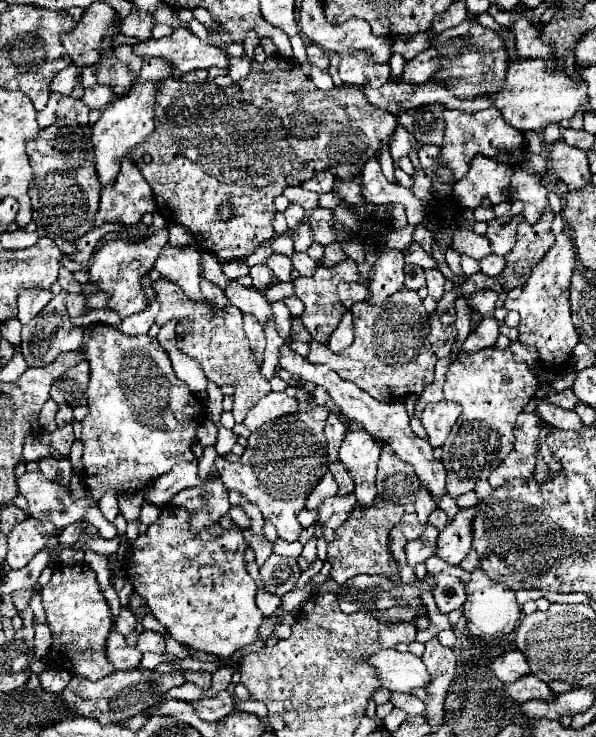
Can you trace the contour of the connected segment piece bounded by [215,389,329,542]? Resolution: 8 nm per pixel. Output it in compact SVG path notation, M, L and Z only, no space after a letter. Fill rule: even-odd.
M303 389L297 392L296 398L299 399L297 414L267 422L261 430L255 430L247 440L245 454L237 462L227 462L221 456L215 460L227 490L237 490L249 502L257 504L263 518L271 522L277 528L279 538L287 542L295 542L303 532L297 514L305 508L307 496L315 490L329 464L323 434L329 410L313 402L313 395Z

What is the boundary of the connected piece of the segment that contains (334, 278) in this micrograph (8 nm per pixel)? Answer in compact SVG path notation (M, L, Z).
M345 258L345 262L333 266L333 268L327 268L327 266L317 266L315 274L313 276L299 276L297 280L293 280L293 290L295 296L303 302L305 306L305 312L299 316L303 326L311 332L313 340L317 342L327 342L331 332L337 328L341 316L345 314L345 306L341 306L339 298L337 298L337 282L345 280L345 282L357 282L359 278L359 272L357 272L357 264L351 260L351 258Z

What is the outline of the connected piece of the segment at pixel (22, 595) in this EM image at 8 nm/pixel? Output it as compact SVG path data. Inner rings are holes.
M17 590L17 592L13 592L11 594L11 598L13 598L13 604L15 604L15 608L17 608L17 612L23 612L23 610L27 610L27 606L29 606L29 600L31 600L31 596L35 594L35 590Z

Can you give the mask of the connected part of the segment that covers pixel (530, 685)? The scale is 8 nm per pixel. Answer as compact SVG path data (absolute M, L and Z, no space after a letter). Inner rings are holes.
M525 674L515 682L505 684L505 692L515 700L515 702L525 702L525 700L553 700L553 692L545 682L535 678L533 674Z

